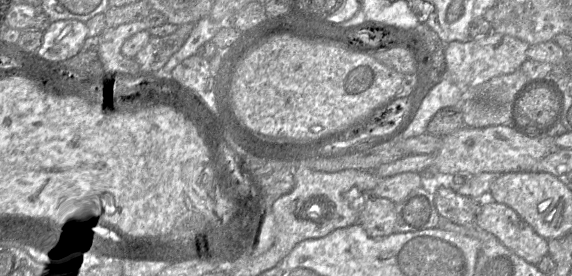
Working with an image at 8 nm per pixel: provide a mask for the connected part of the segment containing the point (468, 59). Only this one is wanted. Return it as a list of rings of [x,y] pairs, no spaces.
[[[490,32],[467,42],[452,41],[445,48],[447,72],[460,88],[474,87],[494,77],[520,69],[527,60],[526,51],[529,47],[530,45],[524,41],[496,32]]]

